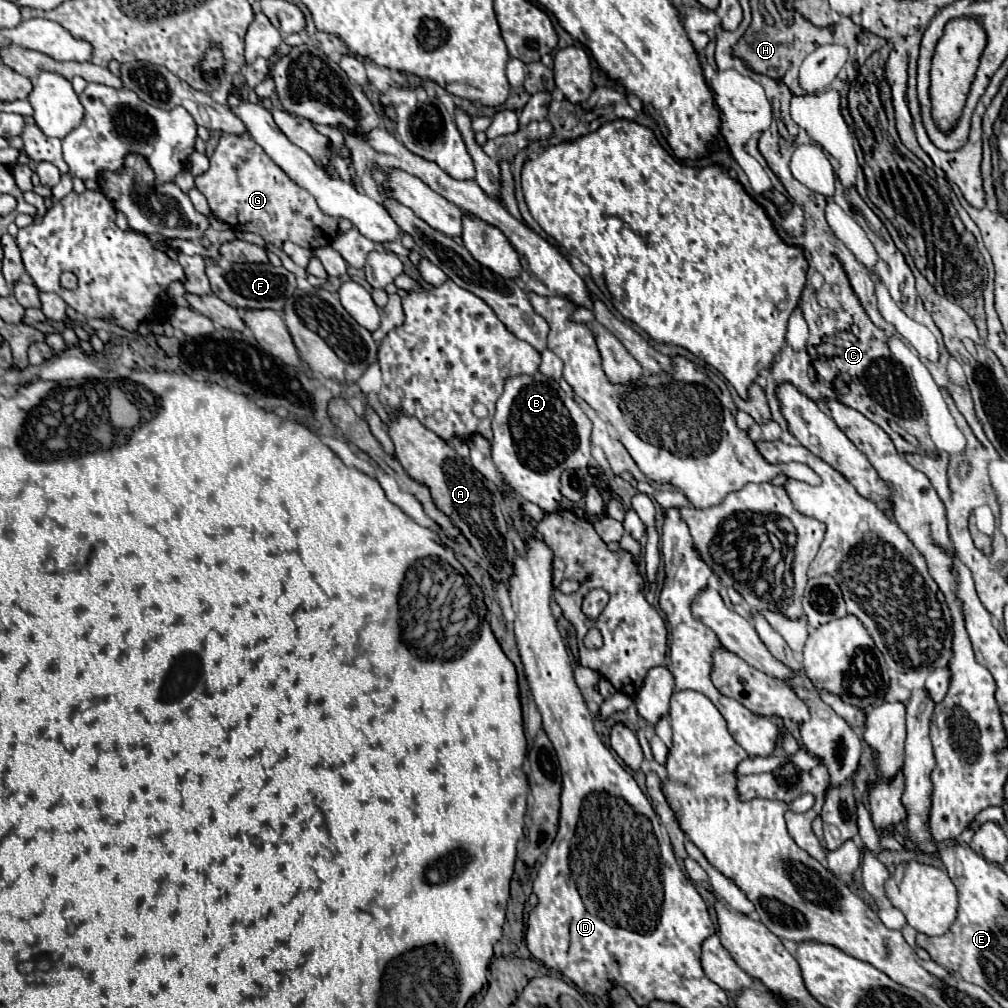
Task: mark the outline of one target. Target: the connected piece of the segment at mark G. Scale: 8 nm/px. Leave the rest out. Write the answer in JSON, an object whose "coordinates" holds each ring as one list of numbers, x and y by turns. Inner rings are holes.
{"coordinates":[[223,135,219,139,219,145,211,157,211,167,205,175,195,177,195,187,205,195,211,213,221,219,223,223,229,223,231,229,235,231,249,231,249,233,257,233,261,235,267,243,275,245,275,247,283,247,285,241,293,241,299,247,307,247,307,249,317,249,321,245,329,245,329,241,335,237,337,233,337,219,325,215,319,207,315,197,311,197,311,193,307,193,303,187,299,187,297,183,293,183,287,173,283,173,283,169,279,169,279,165,275,165,275,161,271,161,271,157,267,157,267,153,255,145,255,141,251,141,251,137,243,135]]}

